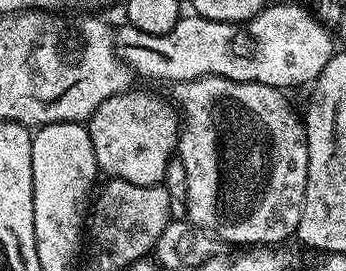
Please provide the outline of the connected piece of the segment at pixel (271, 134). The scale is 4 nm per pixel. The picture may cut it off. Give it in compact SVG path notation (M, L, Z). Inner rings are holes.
M199 76L193 80L182 80L171 85L172 96L176 99L175 107L182 123L179 125L178 159L182 162L182 170L186 174L186 198L182 208L188 211L186 220L191 227L209 233L217 240L236 246L280 246L283 240L292 240L296 235L296 227L302 218L302 202L306 194L306 170L308 169L308 138L304 134L301 117L292 113L292 108L284 98L285 93L279 88L271 88L265 84L254 82L238 82L221 76Z

